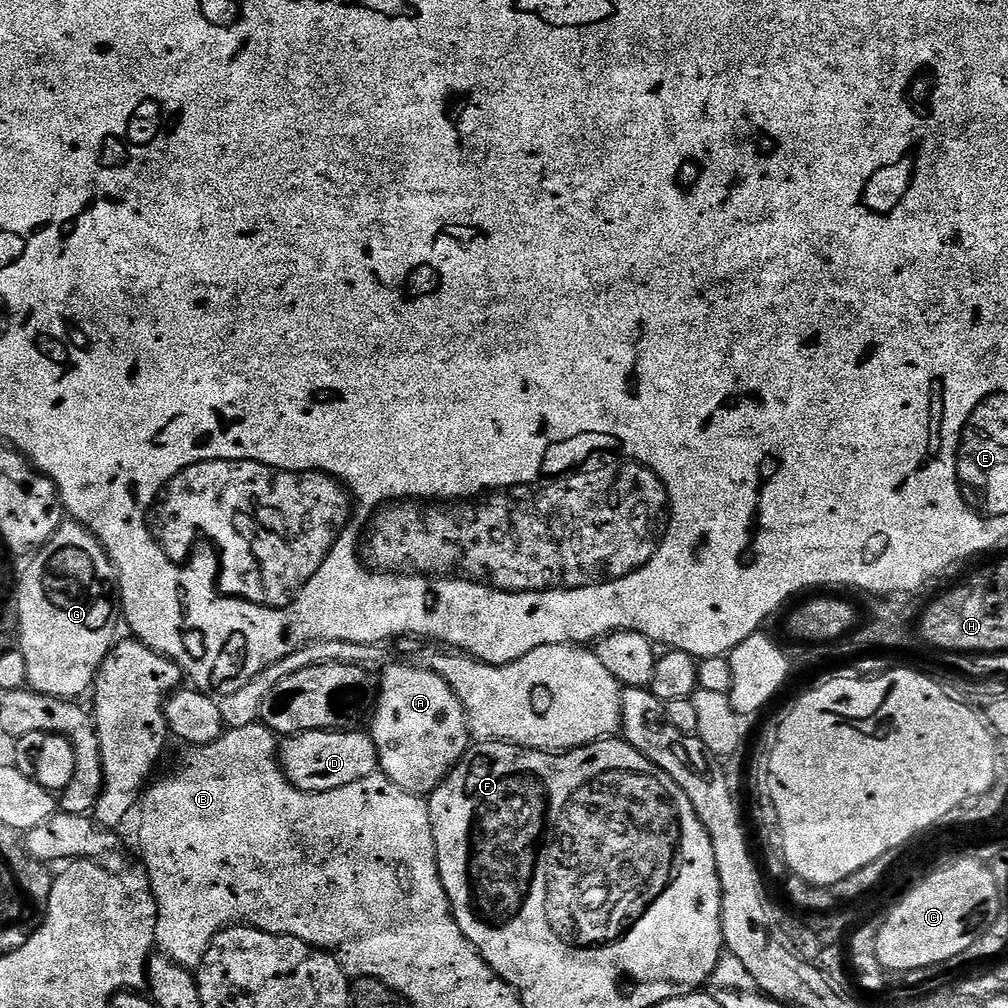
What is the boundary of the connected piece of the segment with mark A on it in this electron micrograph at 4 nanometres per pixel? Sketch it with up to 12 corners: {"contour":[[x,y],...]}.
{"contour":[[429,668],[380,676],[380,772],[427,797],[468,752],[468,715]]}

